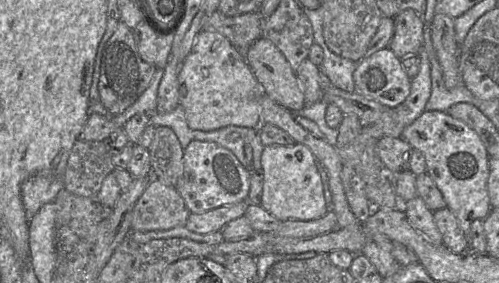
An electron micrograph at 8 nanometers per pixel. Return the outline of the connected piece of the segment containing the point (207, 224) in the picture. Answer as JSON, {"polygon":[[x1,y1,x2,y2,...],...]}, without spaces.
{"polygon":[[244,200,200,214,190,213,185,223,185,227,189,231,198,234,220,232,228,222,244,216,248,205,248,201]]}

